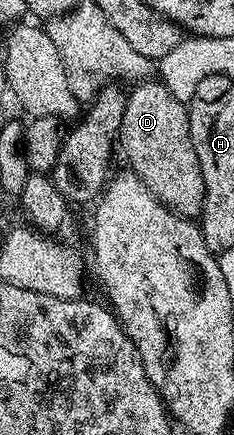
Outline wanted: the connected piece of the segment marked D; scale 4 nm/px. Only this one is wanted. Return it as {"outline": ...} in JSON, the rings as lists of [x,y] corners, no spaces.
{"outline":[[[147,79],[137,82],[126,94],[124,119],[116,134],[120,153],[126,156],[129,172],[135,173],[144,183],[147,191],[173,213],[191,219],[197,218],[204,203],[204,174],[200,171],[200,159],[196,159],[196,147],[190,138],[190,115],[187,102],[176,99],[172,91],[161,80]]]}

